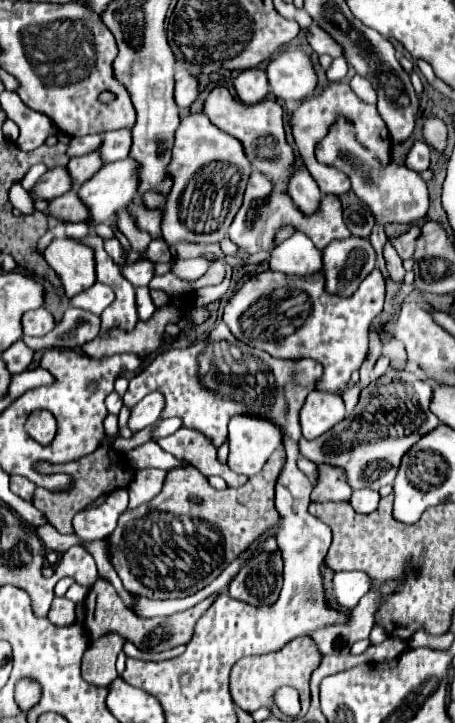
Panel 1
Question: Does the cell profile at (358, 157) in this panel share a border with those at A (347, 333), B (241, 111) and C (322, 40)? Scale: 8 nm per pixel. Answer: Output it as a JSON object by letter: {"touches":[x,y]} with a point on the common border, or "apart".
{"A":{"touches":[381,273]},"B":"apart","C":"apart"}

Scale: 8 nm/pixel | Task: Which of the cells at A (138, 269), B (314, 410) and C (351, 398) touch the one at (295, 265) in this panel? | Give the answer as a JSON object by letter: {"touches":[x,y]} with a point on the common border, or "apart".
{"A":"apart","B":"apart","C":"apart"}

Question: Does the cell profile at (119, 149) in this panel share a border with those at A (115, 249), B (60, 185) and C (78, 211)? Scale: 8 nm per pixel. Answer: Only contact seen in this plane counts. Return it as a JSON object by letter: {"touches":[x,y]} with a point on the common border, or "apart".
{"A":"apart","B":"apart","C":"apart"}

